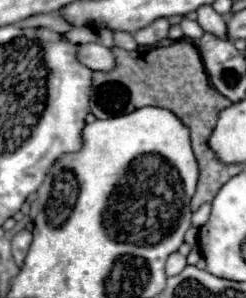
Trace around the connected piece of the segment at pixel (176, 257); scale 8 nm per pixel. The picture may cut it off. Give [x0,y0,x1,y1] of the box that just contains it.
[167,252,187,276]

